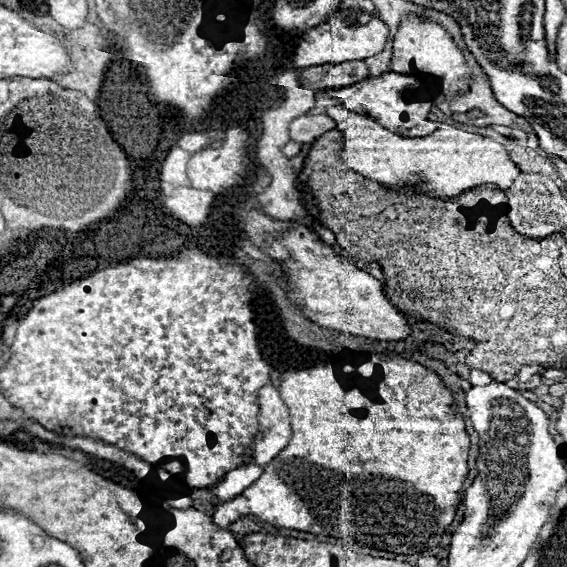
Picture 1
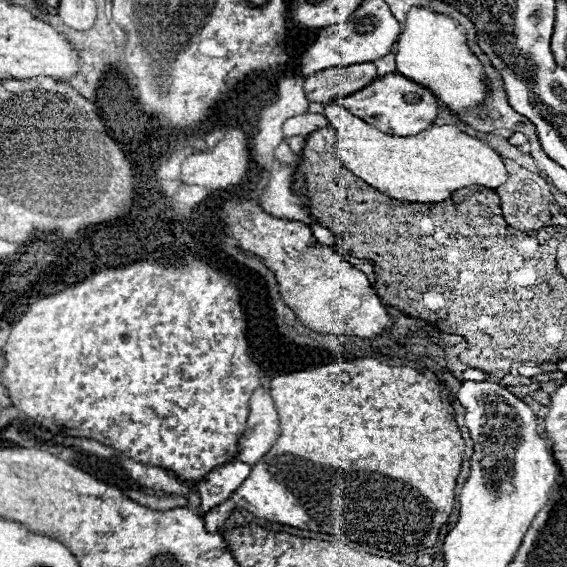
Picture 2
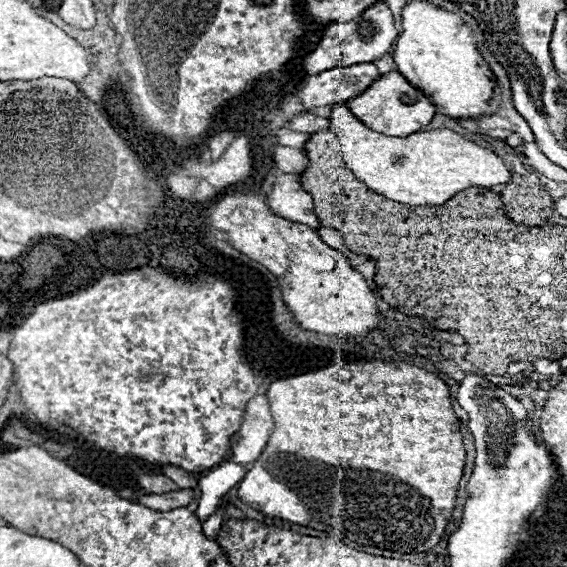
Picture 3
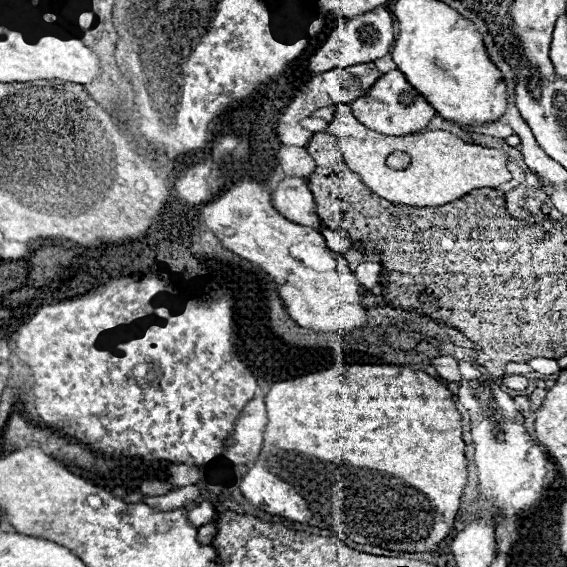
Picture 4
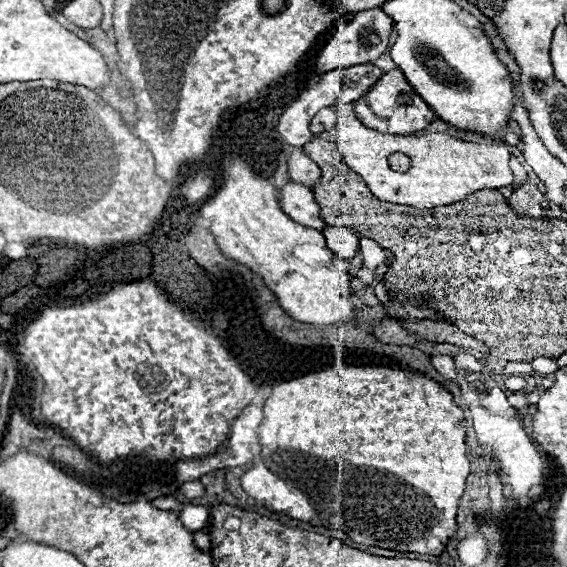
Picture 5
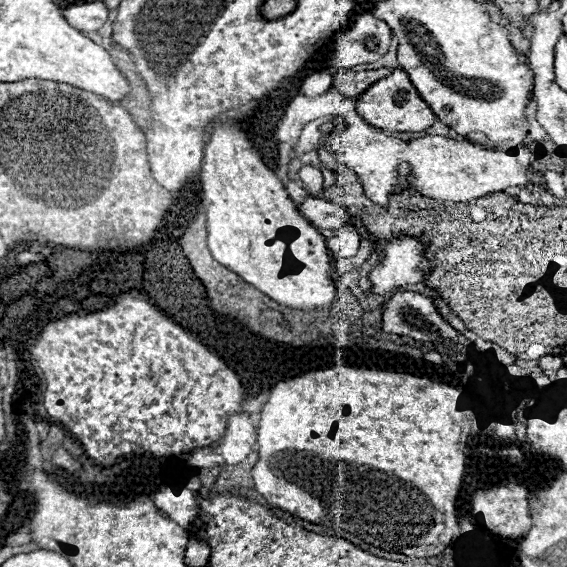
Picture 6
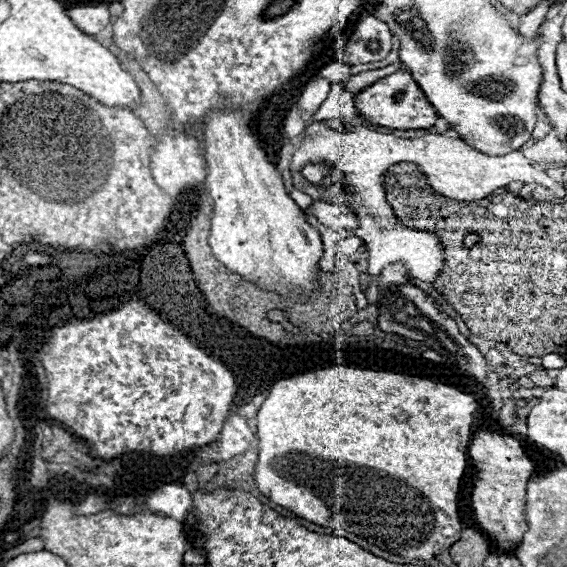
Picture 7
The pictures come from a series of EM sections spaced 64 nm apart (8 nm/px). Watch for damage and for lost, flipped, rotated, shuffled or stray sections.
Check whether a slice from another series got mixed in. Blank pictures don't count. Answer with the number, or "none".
none

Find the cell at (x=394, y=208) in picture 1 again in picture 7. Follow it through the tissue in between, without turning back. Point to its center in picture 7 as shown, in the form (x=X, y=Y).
(x=543, y=277)

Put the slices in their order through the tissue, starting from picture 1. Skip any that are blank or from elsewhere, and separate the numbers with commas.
1, 2, 3, 4, 5, 6, 7

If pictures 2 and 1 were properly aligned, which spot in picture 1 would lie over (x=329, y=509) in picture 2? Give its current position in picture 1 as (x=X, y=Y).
(x=337, y=511)

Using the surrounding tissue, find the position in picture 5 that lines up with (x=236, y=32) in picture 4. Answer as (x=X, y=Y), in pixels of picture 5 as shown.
(x=236, y=32)

